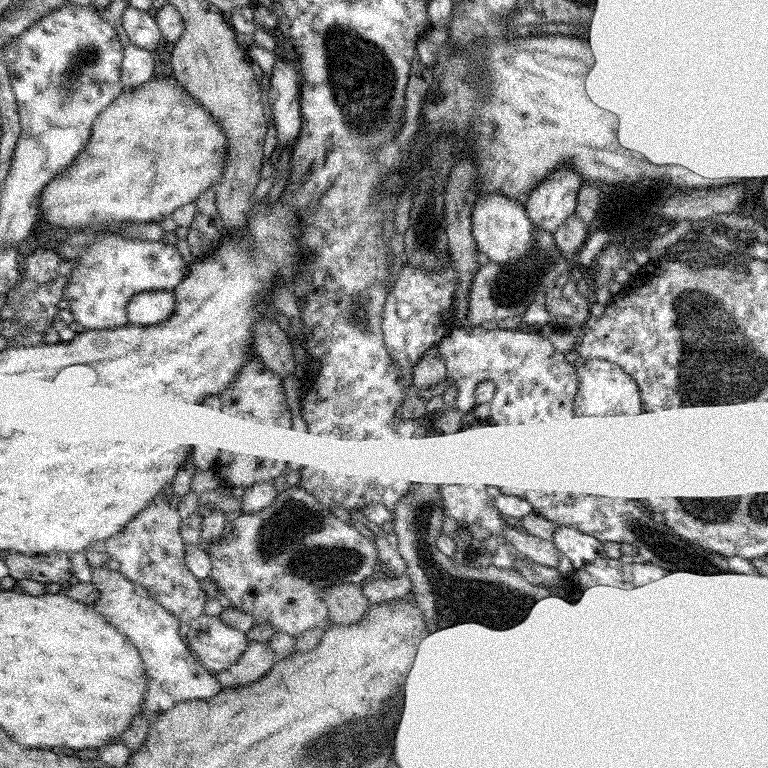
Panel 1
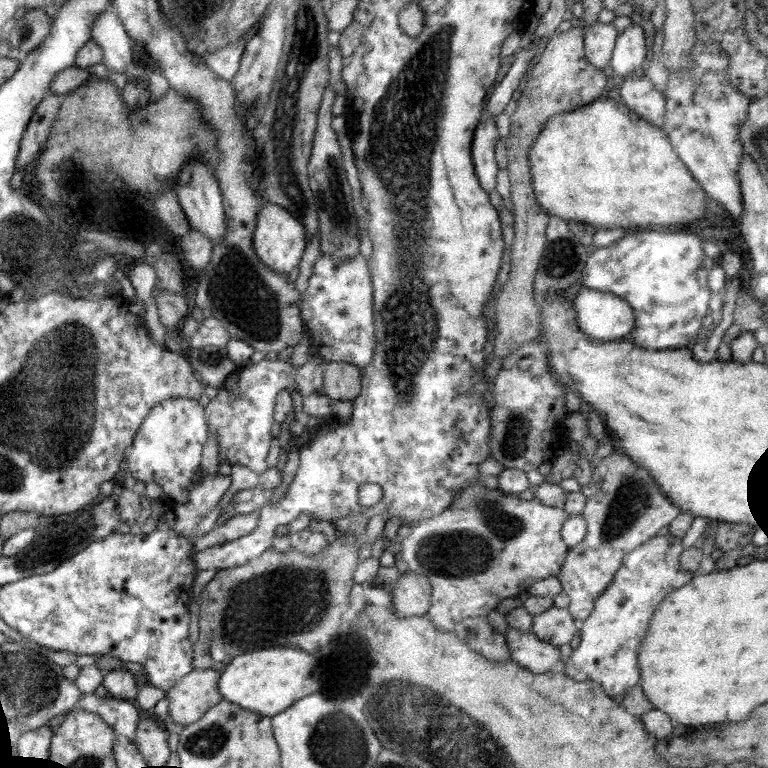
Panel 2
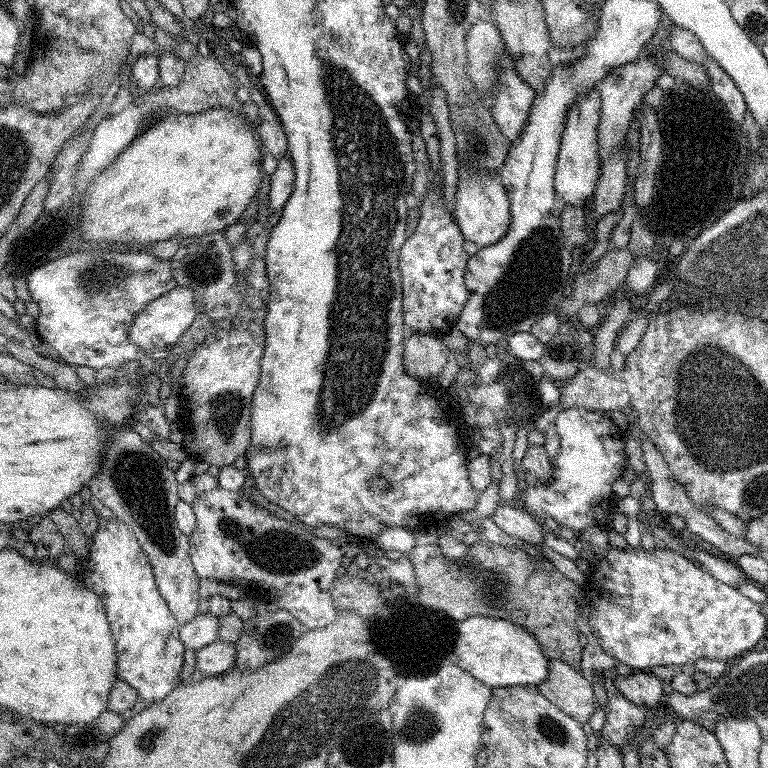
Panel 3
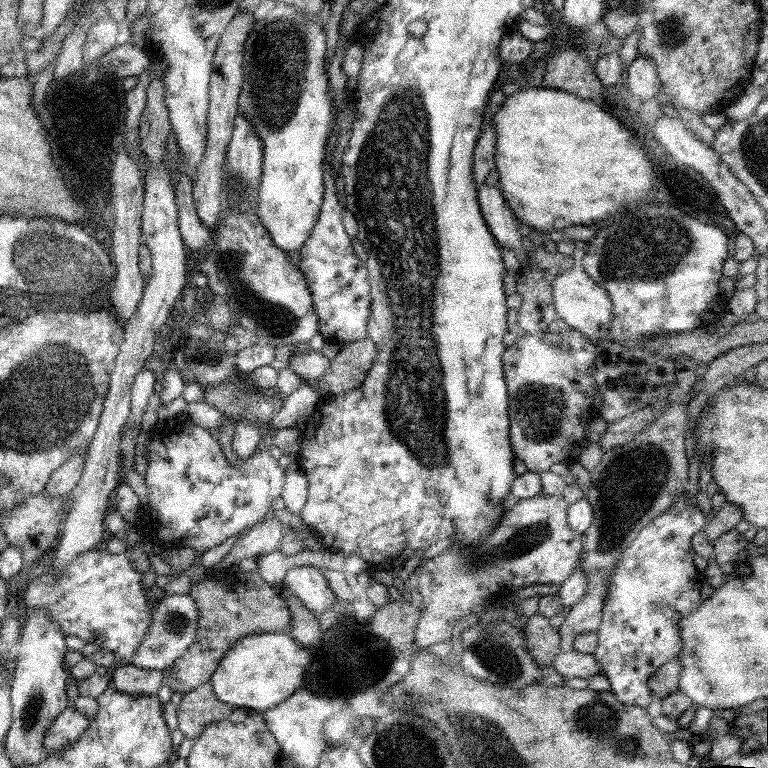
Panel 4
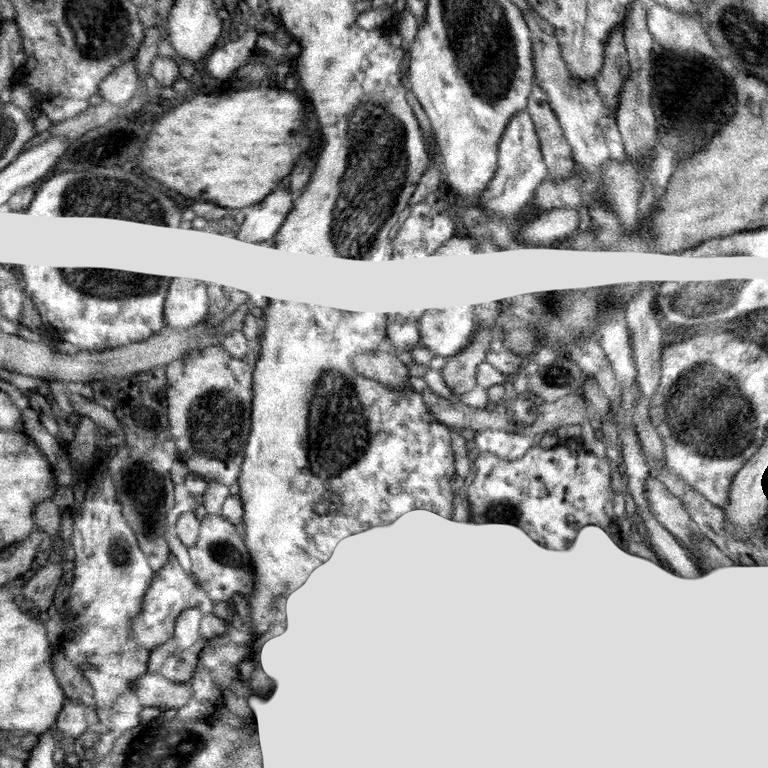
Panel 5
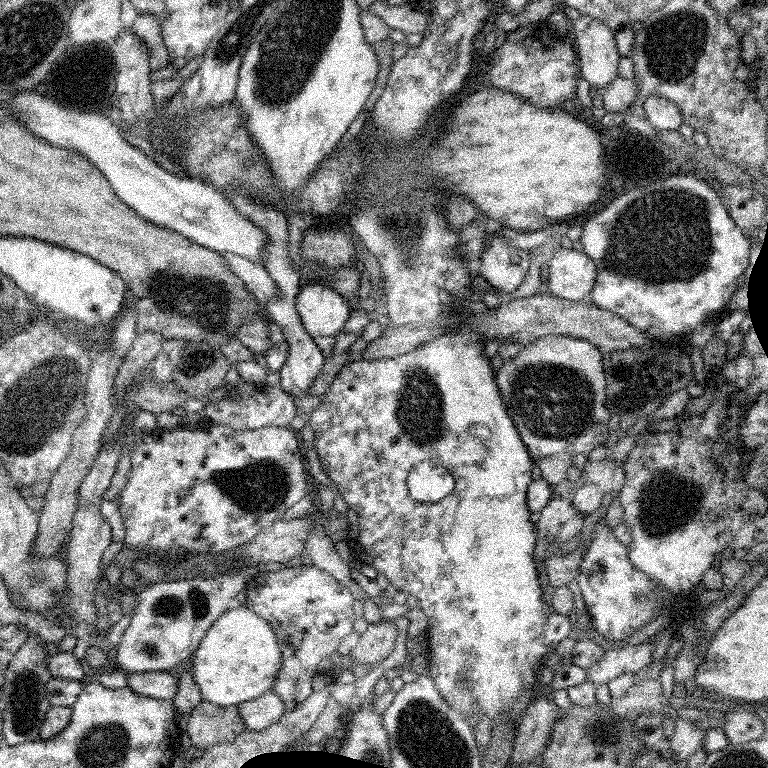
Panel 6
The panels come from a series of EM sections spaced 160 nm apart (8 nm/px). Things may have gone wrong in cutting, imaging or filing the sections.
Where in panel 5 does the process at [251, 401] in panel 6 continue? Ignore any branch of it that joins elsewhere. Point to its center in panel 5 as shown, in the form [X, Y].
[508, 446]

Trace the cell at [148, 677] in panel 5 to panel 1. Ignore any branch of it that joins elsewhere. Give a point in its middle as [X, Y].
[260, 659]

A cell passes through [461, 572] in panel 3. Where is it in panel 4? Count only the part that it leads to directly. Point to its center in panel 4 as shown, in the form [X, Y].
[228, 613]

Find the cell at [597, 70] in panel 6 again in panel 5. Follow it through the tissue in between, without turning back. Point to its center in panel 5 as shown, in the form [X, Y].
[196, 28]

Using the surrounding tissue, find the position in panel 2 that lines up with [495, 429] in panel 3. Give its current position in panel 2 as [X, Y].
[272, 438]

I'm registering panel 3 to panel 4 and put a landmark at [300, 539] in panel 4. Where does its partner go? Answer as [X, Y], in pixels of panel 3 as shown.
[461, 525]

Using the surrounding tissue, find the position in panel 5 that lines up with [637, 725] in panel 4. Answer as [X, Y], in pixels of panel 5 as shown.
[117, 752]

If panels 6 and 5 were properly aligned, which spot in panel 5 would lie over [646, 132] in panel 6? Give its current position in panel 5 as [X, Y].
[125, 115]

